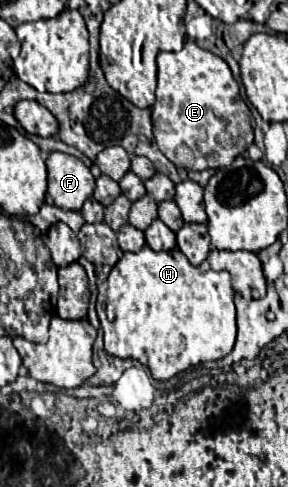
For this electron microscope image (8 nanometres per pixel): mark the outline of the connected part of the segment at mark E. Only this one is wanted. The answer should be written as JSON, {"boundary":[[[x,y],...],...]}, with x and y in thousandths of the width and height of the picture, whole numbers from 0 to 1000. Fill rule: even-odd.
{"boundary":[[[642,84],[635,101],[615,109],[573,109],[573,105],[552,109],[545,138],[552,138],[545,207],[524,220],[524,232],[531,232],[531,277],[566,318],[615,343],[656,351],[795,343],[802,331],[837,314],[851,314],[858,302],[878,294],[872,228],[830,199],[830,175],[809,162],[795,133],[733,105],[698,101],[677,84]]]}

